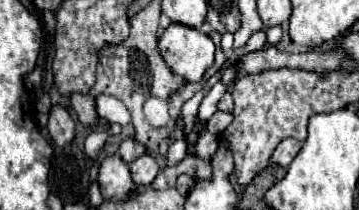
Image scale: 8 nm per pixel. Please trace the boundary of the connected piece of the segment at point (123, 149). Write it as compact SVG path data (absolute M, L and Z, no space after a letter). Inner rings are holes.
M127 139L127 141L123 141L121 147L119 147L119 155L121 155L121 159L123 159L125 163L135 161L135 159L141 157L143 153L145 153L145 145L141 145L141 143L135 141L135 139Z

